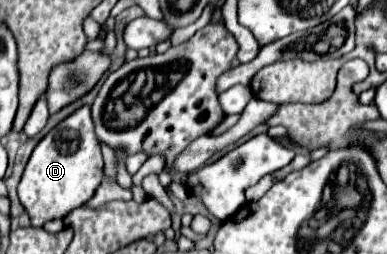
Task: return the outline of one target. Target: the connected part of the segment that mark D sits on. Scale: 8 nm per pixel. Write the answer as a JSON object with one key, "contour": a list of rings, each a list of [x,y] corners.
{"contour":[[[81,106],[63,122],[59,122],[33,150],[23,178],[19,182],[19,200],[31,216],[33,226],[47,220],[65,218],[73,208],[83,206],[103,180],[103,154],[95,138],[89,106]]]}

